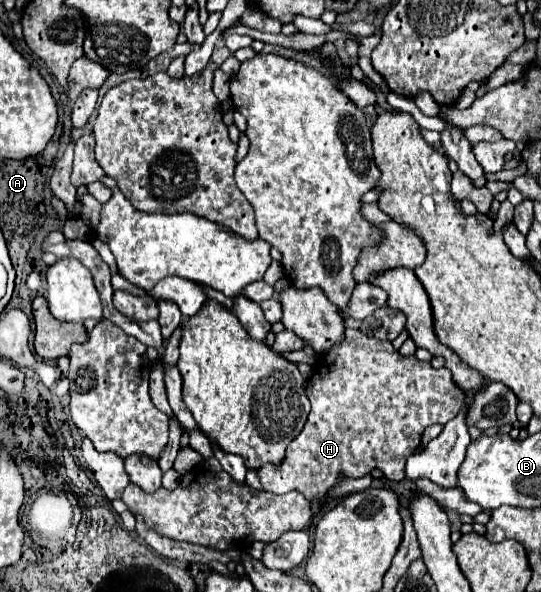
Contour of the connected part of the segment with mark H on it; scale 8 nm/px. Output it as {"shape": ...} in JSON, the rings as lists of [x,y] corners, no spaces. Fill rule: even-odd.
{"shape":[[[347,328],[345,330],[343,344],[335,346],[327,356],[319,356],[319,362],[315,364],[313,376],[307,382],[307,398],[311,400],[311,412],[309,412],[307,424],[301,430],[301,434],[287,446],[287,454],[281,460],[281,466],[261,466],[261,470],[257,470],[259,482],[263,484],[263,490],[267,490],[267,492],[285,494],[285,492],[291,492],[291,490],[299,490],[301,494],[305,494],[307,500],[313,500],[313,498],[321,498],[337,482],[339,474],[345,474],[345,476],[351,476],[351,478],[359,478],[359,476],[369,474],[373,468],[379,468],[385,474],[385,478],[389,478],[389,480],[403,480],[405,478],[405,460],[421,444],[423,430],[427,426],[431,426],[431,424],[447,424],[451,418],[455,418],[461,412],[461,406],[465,404],[465,392],[461,388],[457,388],[457,384],[453,382],[453,376],[451,376],[449,368],[435,370],[429,362],[421,362],[415,356],[401,356],[391,346],[391,342],[377,342],[377,338],[369,338],[367,334],[363,334],[361,330],[355,330],[355,328]]]}

